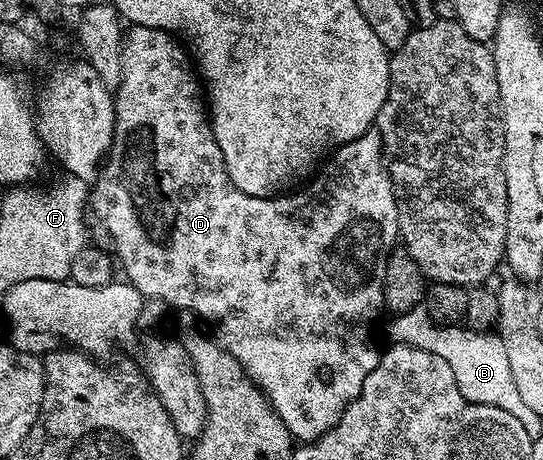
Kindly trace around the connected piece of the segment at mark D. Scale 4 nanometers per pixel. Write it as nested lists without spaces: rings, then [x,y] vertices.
[[[131,25],[123,35],[123,74],[121,75],[121,83],[118,89],[113,93],[115,99],[115,134],[113,135],[113,143],[111,151],[107,154],[99,171],[99,176],[93,182],[94,196],[103,197],[103,225],[107,228],[107,233],[111,236],[111,241],[115,244],[115,249],[119,252],[117,261],[123,264],[123,269],[127,272],[126,280],[136,289],[138,293],[143,294],[147,299],[161,299],[169,307],[186,307],[195,314],[196,318],[202,319],[204,322],[212,321],[219,328],[217,332],[217,340],[225,351],[229,351],[229,355],[233,355],[233,359],[237,359],[237,363],[241,363],[241,367],[253,379],[253,383],[260,389],[266,397],[271,400],[271,406],[277,411],[277,415],[285,423],[285,427],[291,432],[292,438],[296,442],[306,443],[308,441],[316,441],[321,435],[327,432],[339,422],[341,415],[346,411],[348,403],[353,399],[357,399],[357,395],[361,395],[361,387],[365,387],[365,379],[373,371],[373,367],[377,367],[381,353],[371,342],[371,324],[379,317],[379,309],[384,308],[383,303],[383,276],[385,275],[385,267],[392,253],[395,252],[400,244],[399,240],[399,224],[397,223],[397,203],[395,202],[395,192],[391,186],[391,177],[387,174],[387,162],[383,155],[383,136],[377,131],[368,131],[362,133],[357,139],[353,139],[349,143],[339,146],[326,158],[325,164],[314,174],[313,180],[306,187],[300,188],[298,191],[288,192],[286,195],[277,197],[254,197],[253,195],[245,195],[245,191],[241,191],[233,183],[233,179],[229,179],[229,171],[223,163],[221,155],[221,147],[217,147],[217,139],[211,130],[211,119],[209,109],[206,104],[203,105],[199,100],[204,100],[205,93],[201,88],[200,78],[197,76],[196,70],[193,68],[192,58],[189,56],[188,50],[171,34],[154,29],[153,27],[141,27],[140,25]]]

